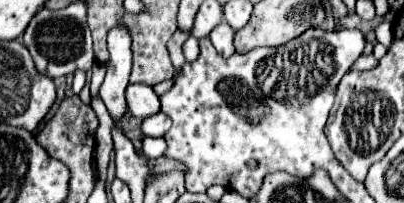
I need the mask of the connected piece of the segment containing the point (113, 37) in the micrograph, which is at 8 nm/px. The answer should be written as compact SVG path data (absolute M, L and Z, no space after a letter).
M115 27L107 39L111 63L107 63L107 75L101 85L101 99L113 117L119 121L127 113L125 89L129 85L131 73L131 37L125 27Z

